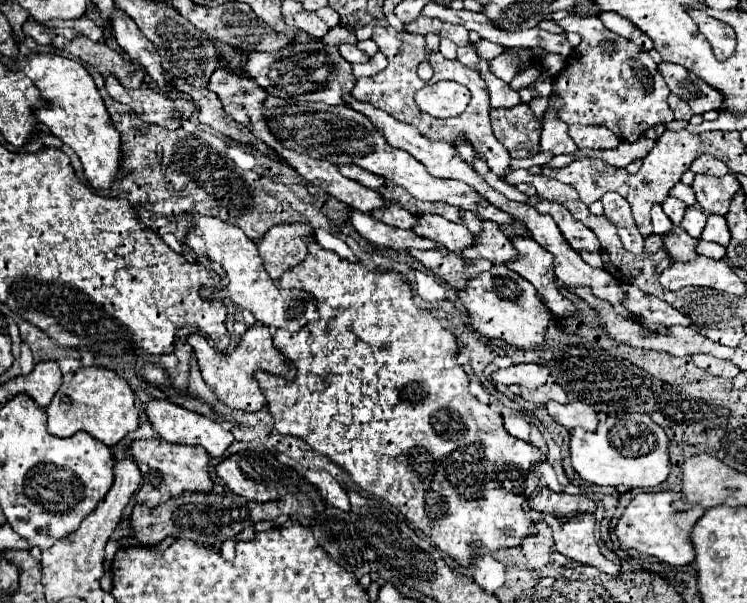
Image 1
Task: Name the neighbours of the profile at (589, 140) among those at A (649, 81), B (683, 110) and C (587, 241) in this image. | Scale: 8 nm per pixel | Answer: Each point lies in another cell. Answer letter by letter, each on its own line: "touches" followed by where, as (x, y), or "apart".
A: touches (598, 124)
B: apart
C: apart

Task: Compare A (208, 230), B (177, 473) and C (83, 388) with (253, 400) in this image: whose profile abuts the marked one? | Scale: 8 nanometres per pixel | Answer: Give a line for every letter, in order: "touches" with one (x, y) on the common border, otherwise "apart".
A: touches (265, 324)
B: apart
C: apart

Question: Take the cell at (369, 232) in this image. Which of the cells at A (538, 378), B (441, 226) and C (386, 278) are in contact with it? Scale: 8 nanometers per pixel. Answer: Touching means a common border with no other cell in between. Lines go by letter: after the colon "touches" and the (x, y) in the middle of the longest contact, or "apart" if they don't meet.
A: apart
B: touches (430, 239)
C: apart

